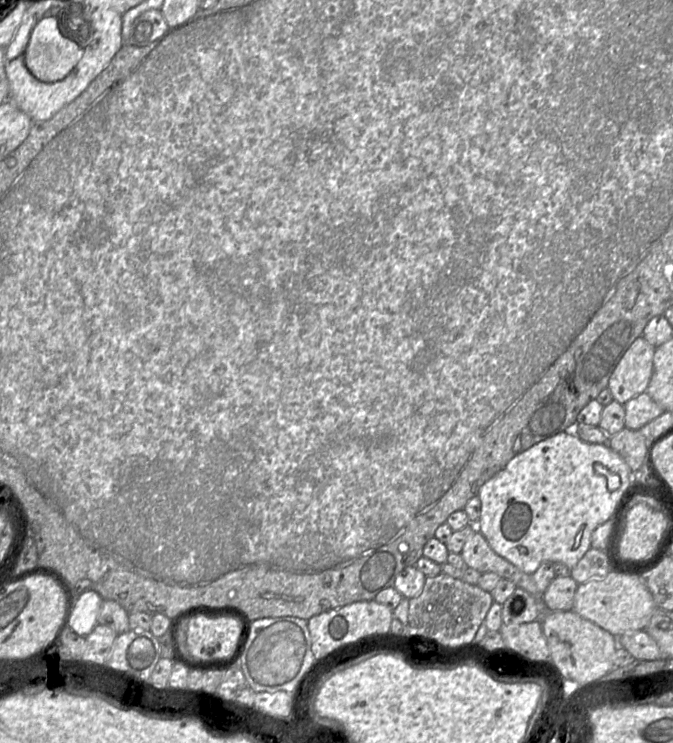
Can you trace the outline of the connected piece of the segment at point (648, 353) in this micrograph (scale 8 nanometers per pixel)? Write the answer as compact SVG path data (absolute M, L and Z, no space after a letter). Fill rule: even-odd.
M644 337L637 338L624 353L608 383L615 401L624 405L646 392L653 371L656 348Z

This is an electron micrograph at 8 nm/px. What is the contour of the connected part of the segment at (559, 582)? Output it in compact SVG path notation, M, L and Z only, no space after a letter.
M555 577L541 594L542 615L545 612L571 611L578 583L571 577Z

